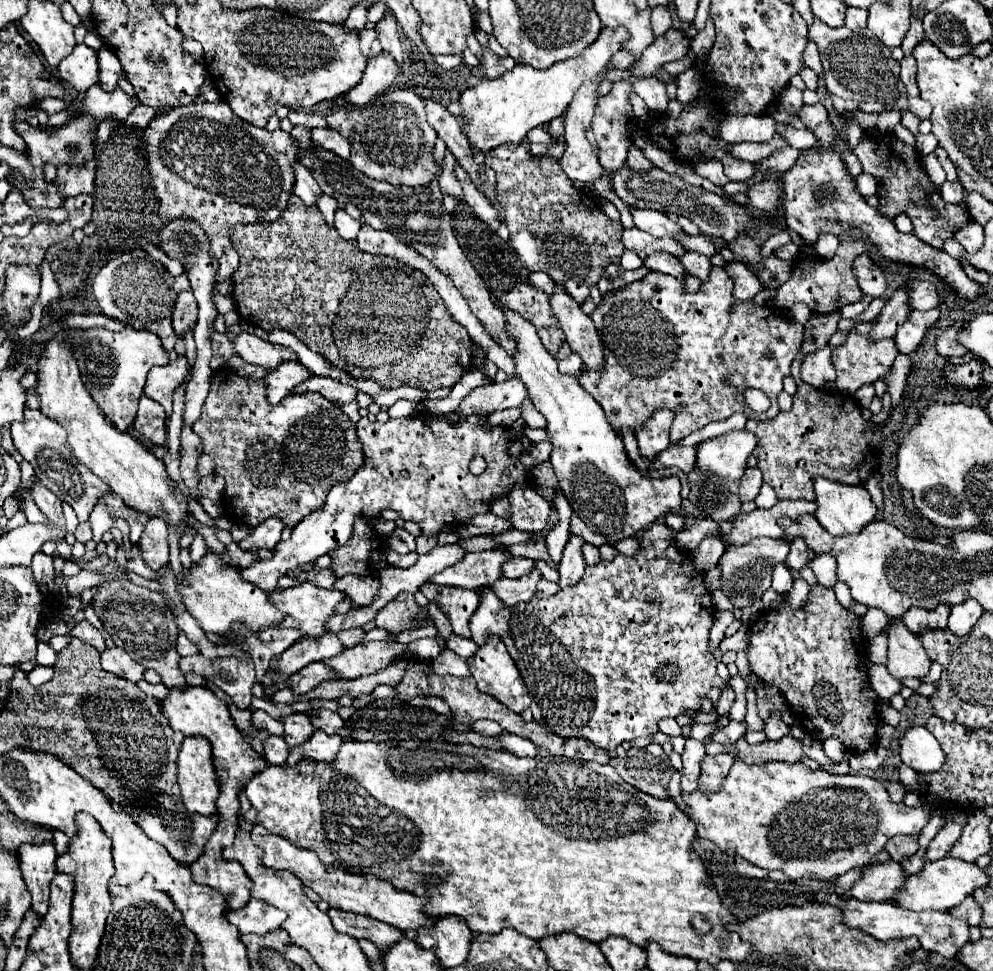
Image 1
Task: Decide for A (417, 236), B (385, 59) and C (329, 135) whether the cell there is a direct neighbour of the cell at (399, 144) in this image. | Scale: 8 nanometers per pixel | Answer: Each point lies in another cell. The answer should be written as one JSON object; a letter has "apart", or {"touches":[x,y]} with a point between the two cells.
{"A":{"touches":[386,181]},"B":{"touches":[368,103]},"C":{"touches":[343,137]}}

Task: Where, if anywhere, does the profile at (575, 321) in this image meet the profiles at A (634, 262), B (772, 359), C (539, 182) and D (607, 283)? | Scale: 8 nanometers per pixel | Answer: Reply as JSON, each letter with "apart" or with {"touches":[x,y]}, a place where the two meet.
{"A":"apart","B":{"touches":[602,346]},"C":{"touches":[568,293]},"D":"apart"}

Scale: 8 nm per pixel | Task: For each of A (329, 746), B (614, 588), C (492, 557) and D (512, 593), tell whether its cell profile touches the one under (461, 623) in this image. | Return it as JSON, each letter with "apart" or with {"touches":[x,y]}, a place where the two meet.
{"A":"apart","B":{"touches":[473,614]},"C":{"touches":[452,586]},"D":"apart"}

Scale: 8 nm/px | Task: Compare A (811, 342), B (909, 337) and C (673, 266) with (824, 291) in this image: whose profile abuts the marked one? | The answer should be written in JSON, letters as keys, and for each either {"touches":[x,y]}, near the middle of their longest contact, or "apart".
{"A":{"touches":[826,313]},"B":"apart","C":"apart"}

